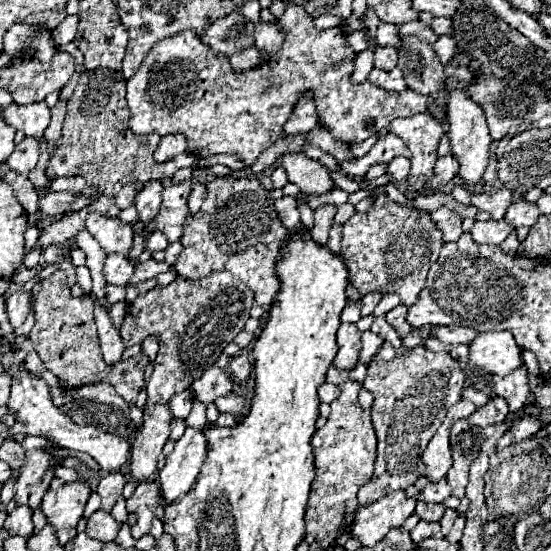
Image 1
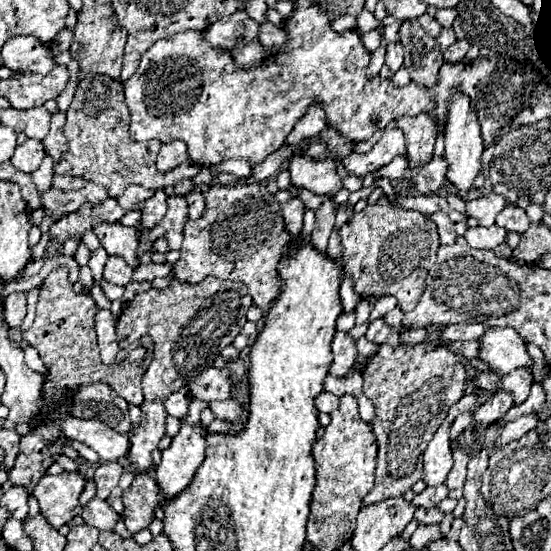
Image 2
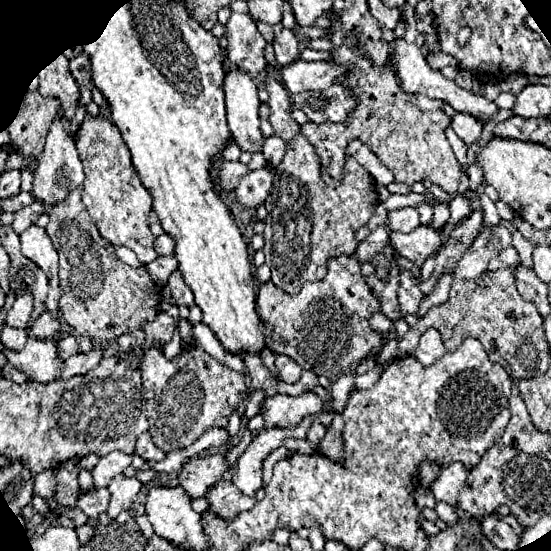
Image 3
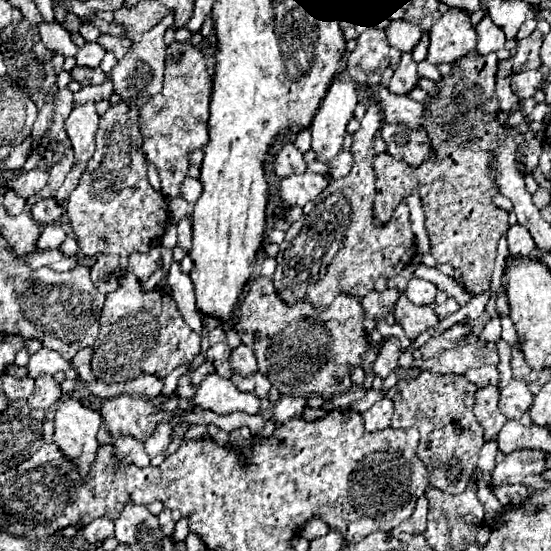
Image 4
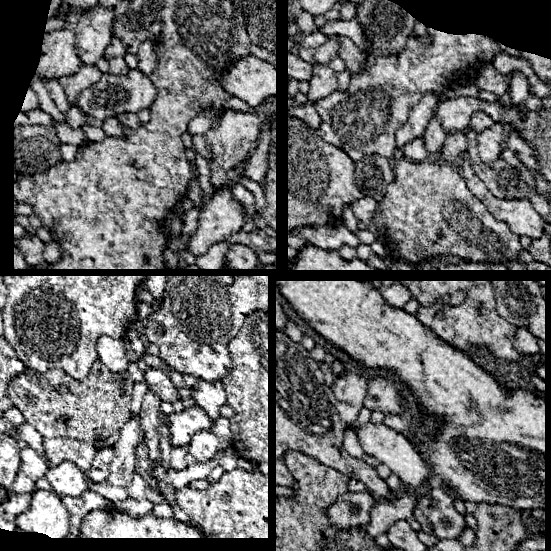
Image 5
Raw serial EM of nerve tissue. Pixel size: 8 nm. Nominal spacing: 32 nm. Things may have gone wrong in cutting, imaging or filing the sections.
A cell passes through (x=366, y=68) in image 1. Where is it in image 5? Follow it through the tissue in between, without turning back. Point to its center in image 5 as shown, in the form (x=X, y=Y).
(x=112, y=126)

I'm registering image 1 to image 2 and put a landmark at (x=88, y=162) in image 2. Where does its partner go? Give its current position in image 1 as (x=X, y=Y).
(x=86, y=161)

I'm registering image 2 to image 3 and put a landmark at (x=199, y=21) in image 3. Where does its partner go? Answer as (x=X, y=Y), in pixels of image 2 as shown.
(x=170, y=550)

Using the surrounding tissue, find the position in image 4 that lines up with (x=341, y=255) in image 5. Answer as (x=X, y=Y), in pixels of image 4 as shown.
(x=193, y=270)

